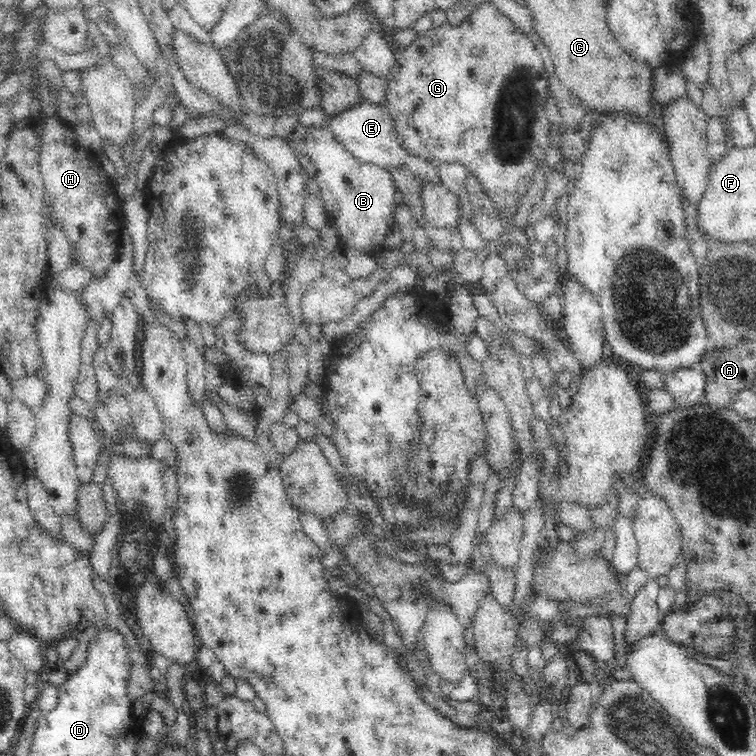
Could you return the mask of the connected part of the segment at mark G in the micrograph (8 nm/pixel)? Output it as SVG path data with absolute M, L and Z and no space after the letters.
M491 2L479 5L476 10L466 14L460 25L450 25L444 22L433 26L426 33L420 33L412 38L410 44L395 49L395 63L389 72L389 85L385 102L385 109L392 115L395 129L403 136L403 144L407 150L412 150L416 156L435 158L437 162L459 162L474 176L477 176L482 188L489 195L495 206L500 209L499 216L510 220L517 212L522 197L526 194L530 180L538 168L538 164L545 162L546 149L550 148L550 119L545 111L547 103L548 74L542 62L542 55L536 52L534 44L526 36L518 33L516 25L504 16Z

